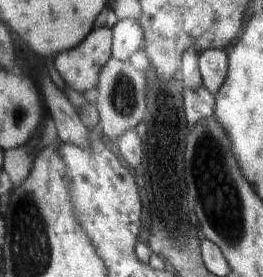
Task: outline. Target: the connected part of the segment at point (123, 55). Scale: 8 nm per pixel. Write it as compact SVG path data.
M119 20L112 26L112 56L119 60L129 60L133 52L143 46L143 30L138 21Z

